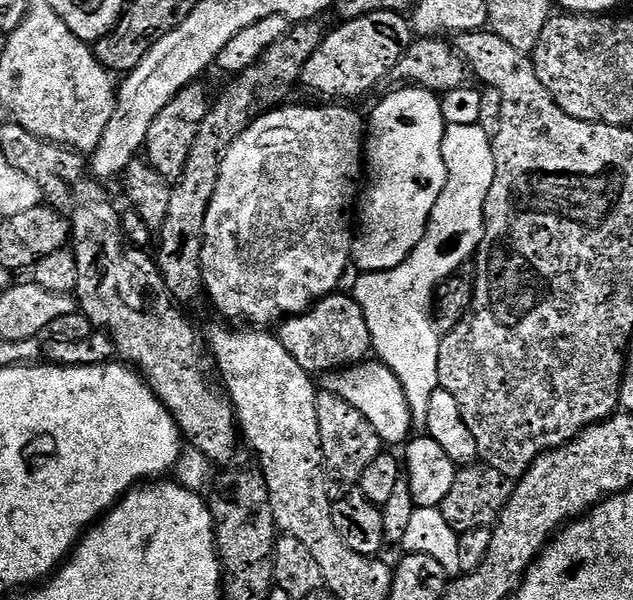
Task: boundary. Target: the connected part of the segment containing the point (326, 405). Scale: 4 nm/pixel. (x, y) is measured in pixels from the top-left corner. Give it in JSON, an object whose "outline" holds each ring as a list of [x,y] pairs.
{"outline":[[[323,390],[317,391],[316,405],[318,406],[318,430],[322,438],[325,469],[333,477],[336,475],[342,483],[348,484],[344,486],[355,485],[362,478],[366,466],[381,454],[380,435],[374,430],[374,426],[370,426],[370,422],[363,414],[354,410],[354,406],[350,406],[350,402],[334,394]]]}

